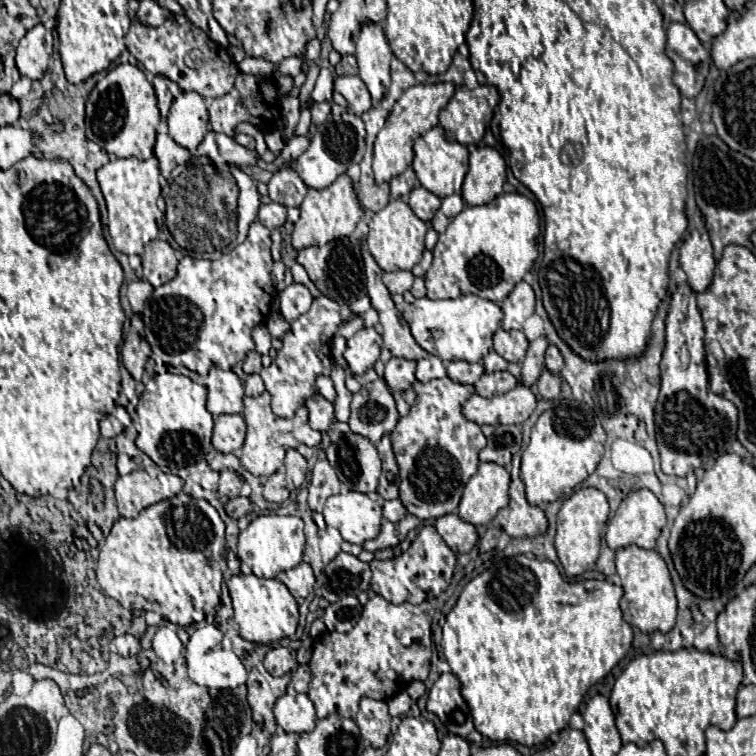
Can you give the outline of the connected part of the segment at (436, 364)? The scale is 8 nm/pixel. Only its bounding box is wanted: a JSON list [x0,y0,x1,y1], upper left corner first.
[416,356,446,382]

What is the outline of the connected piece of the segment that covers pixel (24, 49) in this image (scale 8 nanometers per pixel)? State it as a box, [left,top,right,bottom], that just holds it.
[16,26,52,80]

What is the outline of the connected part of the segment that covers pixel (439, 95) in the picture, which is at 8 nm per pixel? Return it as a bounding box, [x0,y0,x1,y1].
[372,82,454,184]

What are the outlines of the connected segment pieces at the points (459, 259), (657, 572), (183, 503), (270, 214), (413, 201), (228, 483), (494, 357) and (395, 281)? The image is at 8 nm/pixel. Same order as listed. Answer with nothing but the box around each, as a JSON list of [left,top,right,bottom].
[[424,194,540,302],[616,546,676,634],[96,492,224,626],[258,202,286,228],[408,186,440,222],[218,470,243,498],[482,350,508,372],[382,270,414,294]]

